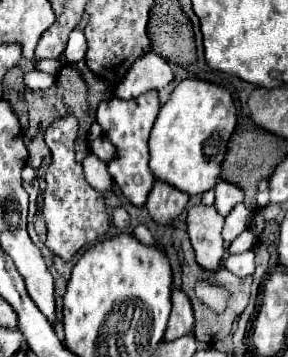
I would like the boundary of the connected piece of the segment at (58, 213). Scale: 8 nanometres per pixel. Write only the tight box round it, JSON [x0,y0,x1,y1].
[43,116,109,260]

